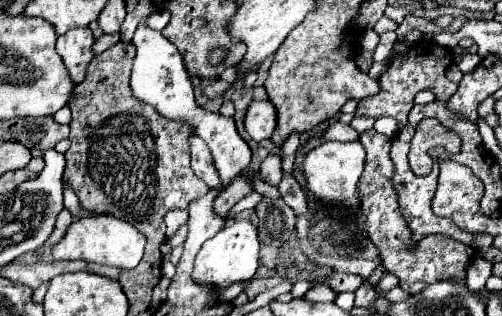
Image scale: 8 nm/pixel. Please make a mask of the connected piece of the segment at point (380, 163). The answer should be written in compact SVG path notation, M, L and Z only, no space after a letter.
M374 129L364 131L360 135L360 143L366 149L366 163L364 173L360 177L360 213L364 217L364 229L368 239L376 245L382 257L382 265L388 273L394 273L400 279L400 287L406 293L420 293L426 285L452 279L452 281L464 281L466 279L466 265L476 257L474 249L468 245L448 237L448 235L430 235L418 243L418 249L408 249L408 225L404 223L404 217L398 211L396 203L396 189L392 185L392 173L394 165L390 159L390 145L392 139L386 135L376 133Z

